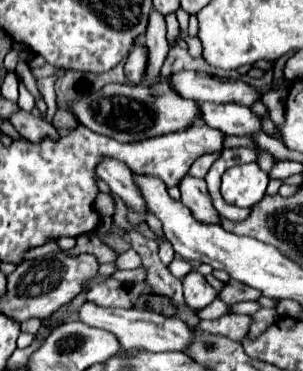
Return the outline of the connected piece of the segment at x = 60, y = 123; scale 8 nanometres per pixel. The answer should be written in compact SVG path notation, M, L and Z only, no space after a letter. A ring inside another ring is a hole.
M58 108L56 116L54 116L54 126L56 128L70 128L70 130L74 130L78 126L78 122L76 122L76 118L70 112Z

